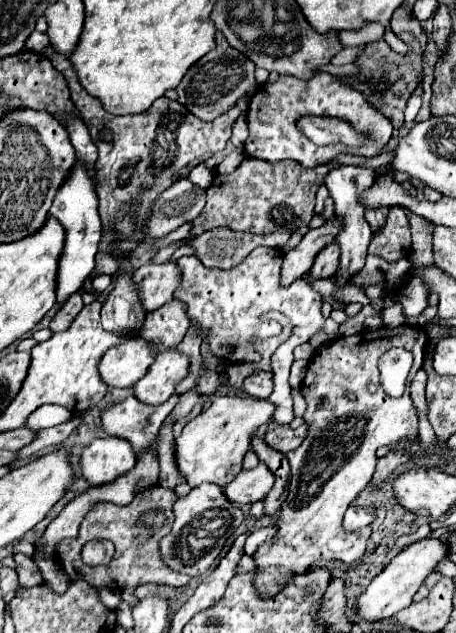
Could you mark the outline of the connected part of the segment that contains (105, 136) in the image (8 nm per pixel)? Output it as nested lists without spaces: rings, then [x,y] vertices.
[[[54,51],[48,55],[52,65],[64,75],[72,103],[80,109],[84,123],[90,131],[94,145],[98,147],[98,161],[96,161],[96,191],[100,199],[100,217],[104,225],[104,237],[100,243],[100,251],[112,249],[110,235],[116,229],[122,237],[136,237],[142,239],[140,225],[144,225],[144,217],[148,217],[152,203],[156,197],[166,191],[178,177],[180,169],[186,167],[190,161],[202,155],[214,155],[222,151],[232,135],[232,125],[240,115],[246,115],[240,107],[235,105],[212,123],[204,123],[192,113],[184,111],[178,101],[170,101],[160,97],[152,103],[152,107],[140,115],[126,115],[116,117],[104,113],[100,101],[90,97],[72,69],[72,63],[62,53]]]

